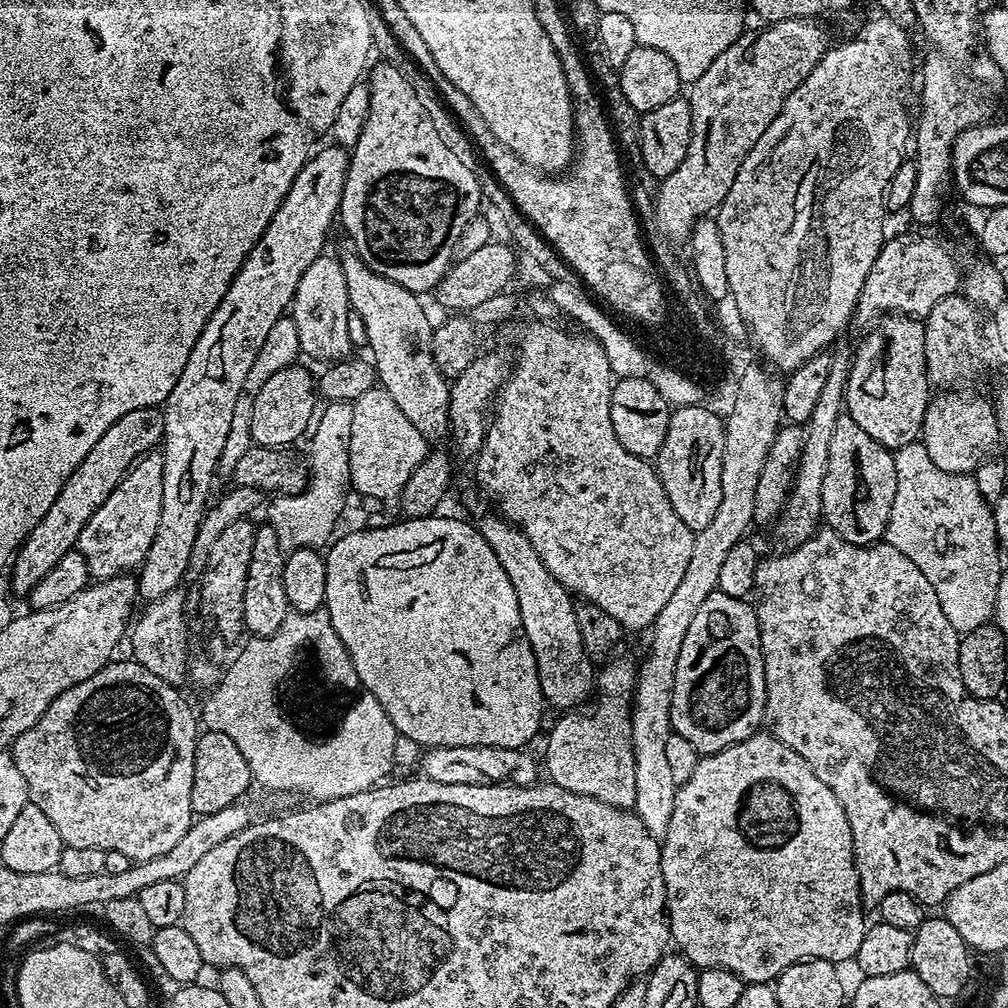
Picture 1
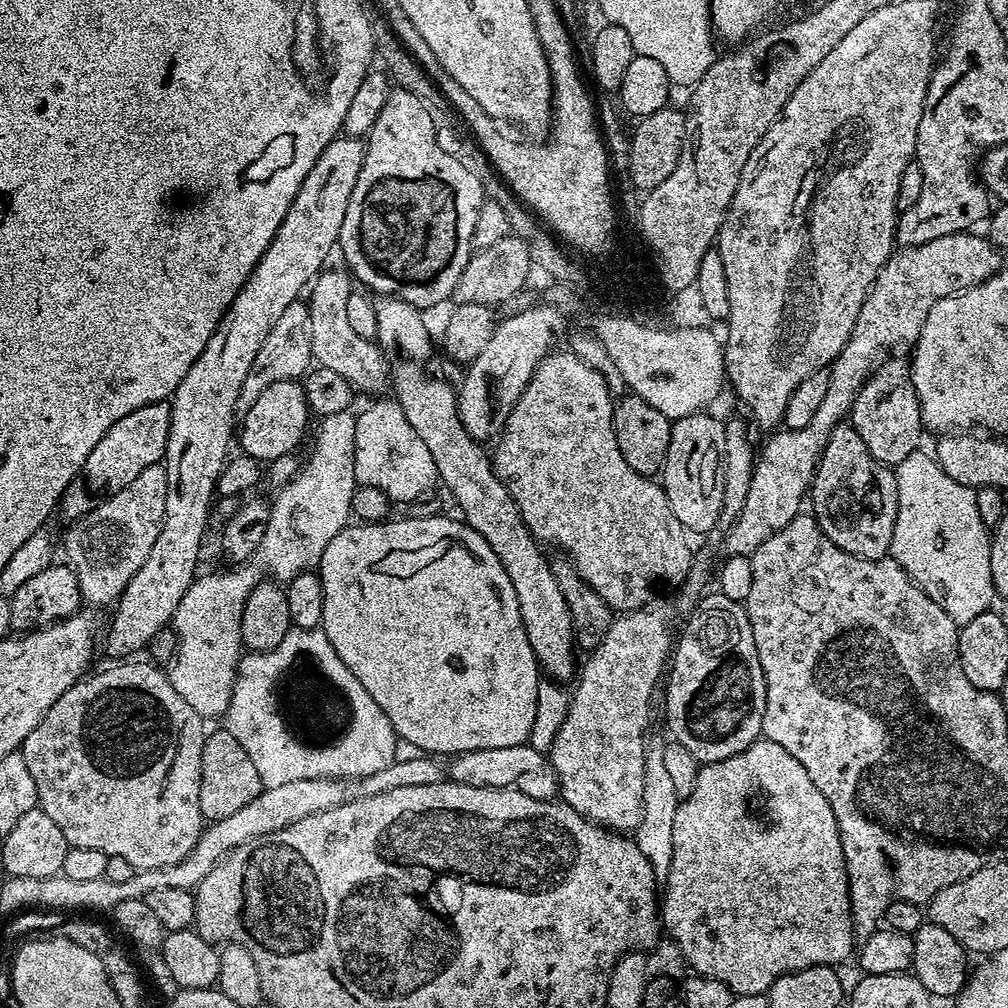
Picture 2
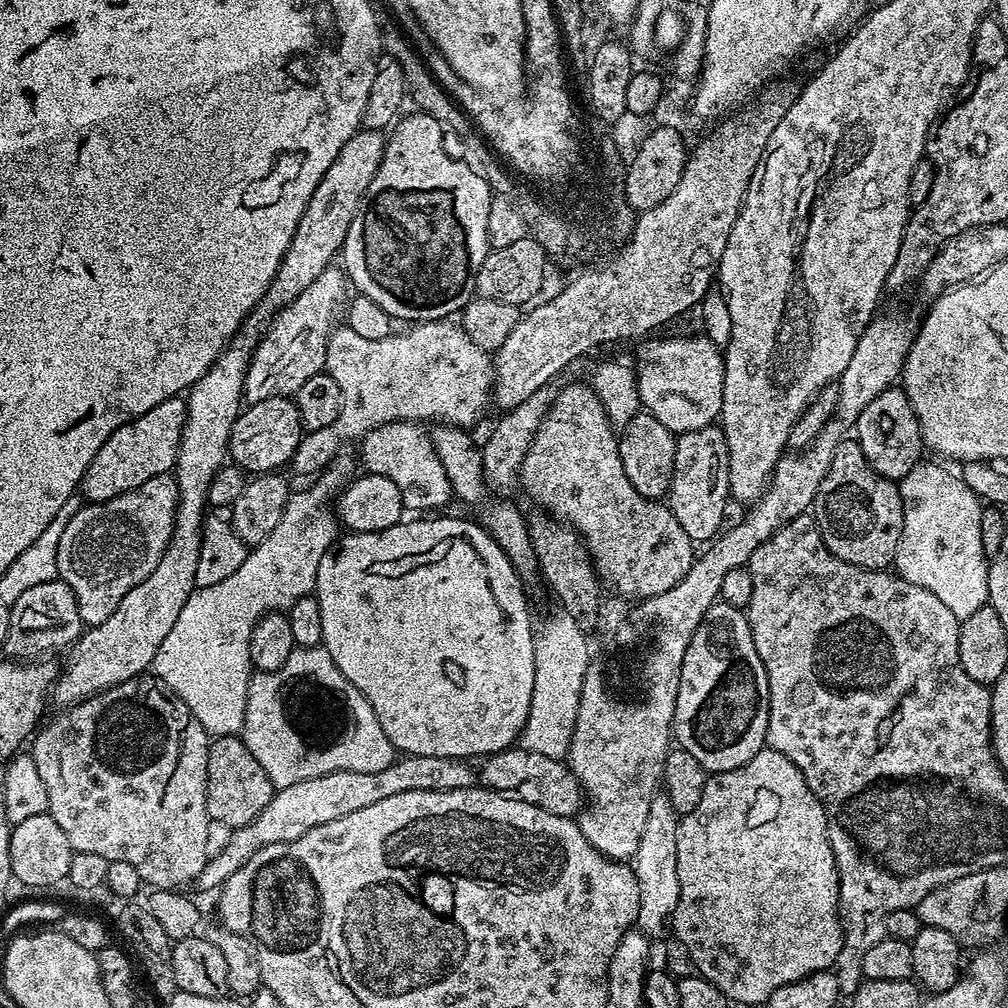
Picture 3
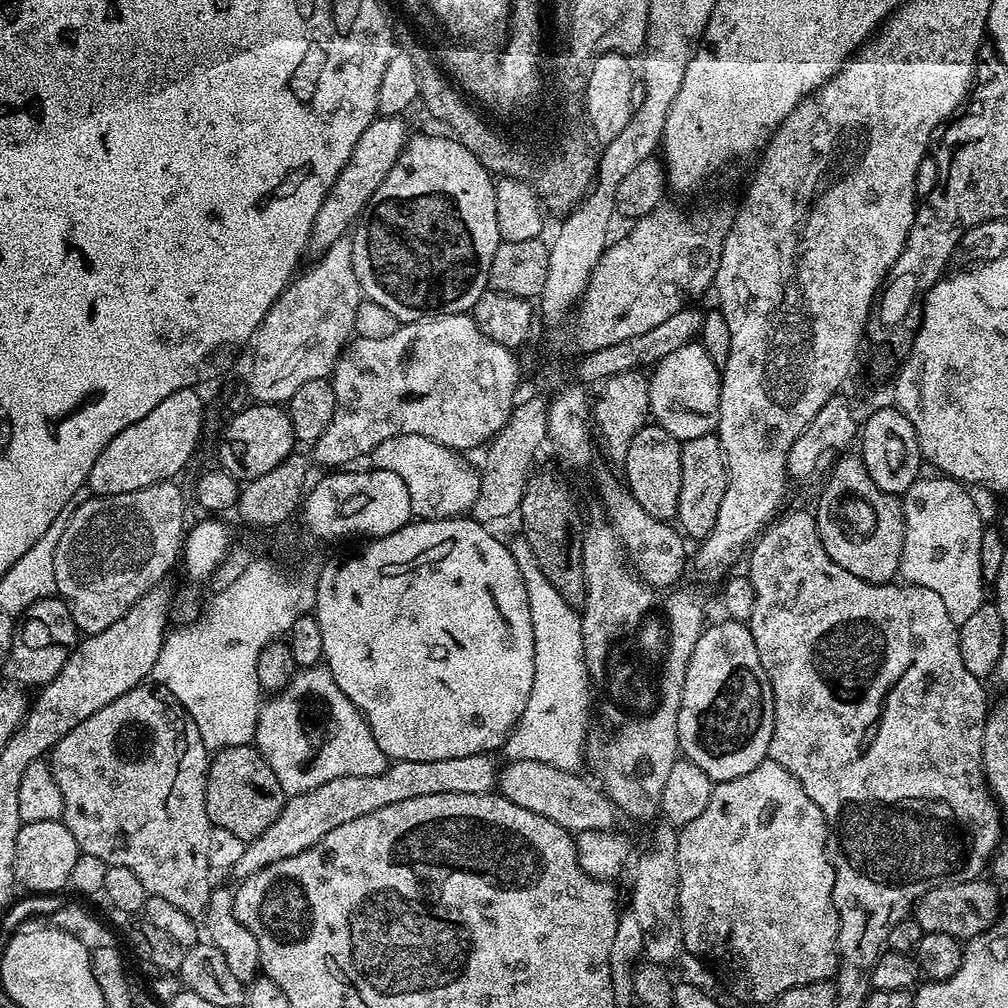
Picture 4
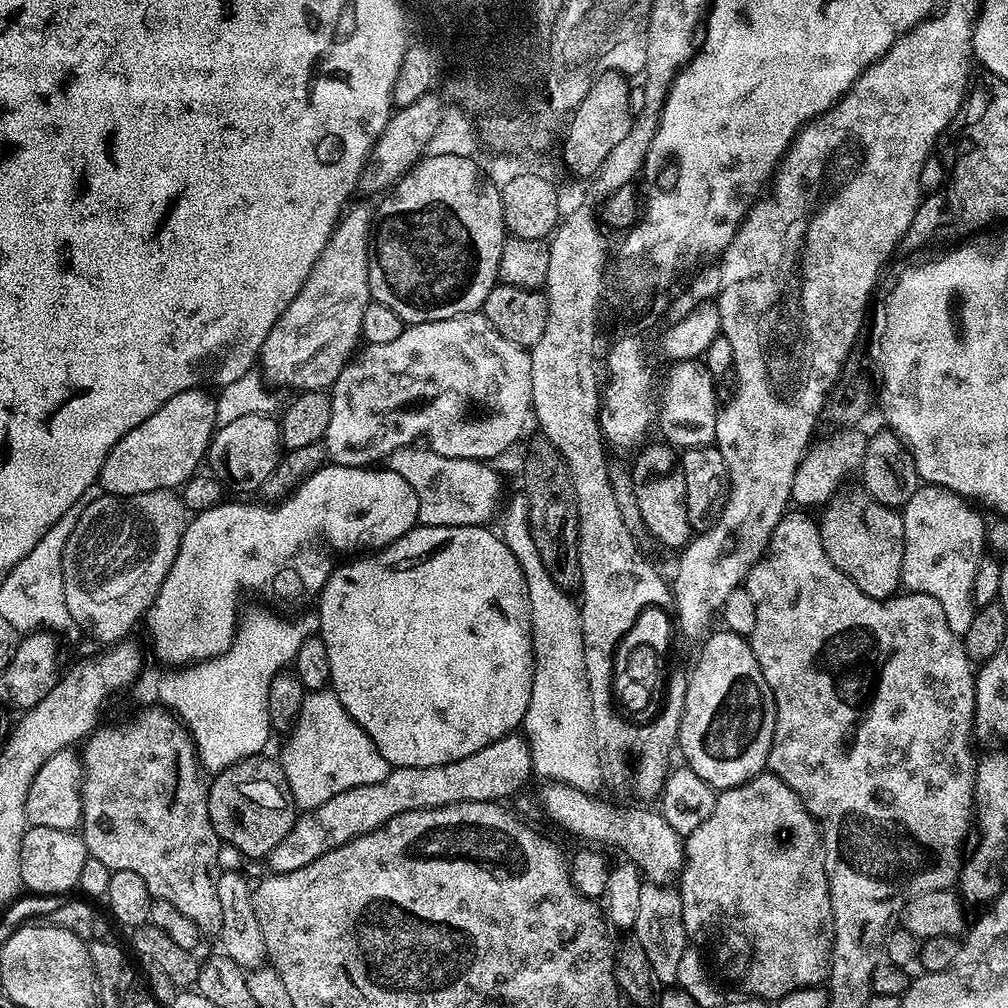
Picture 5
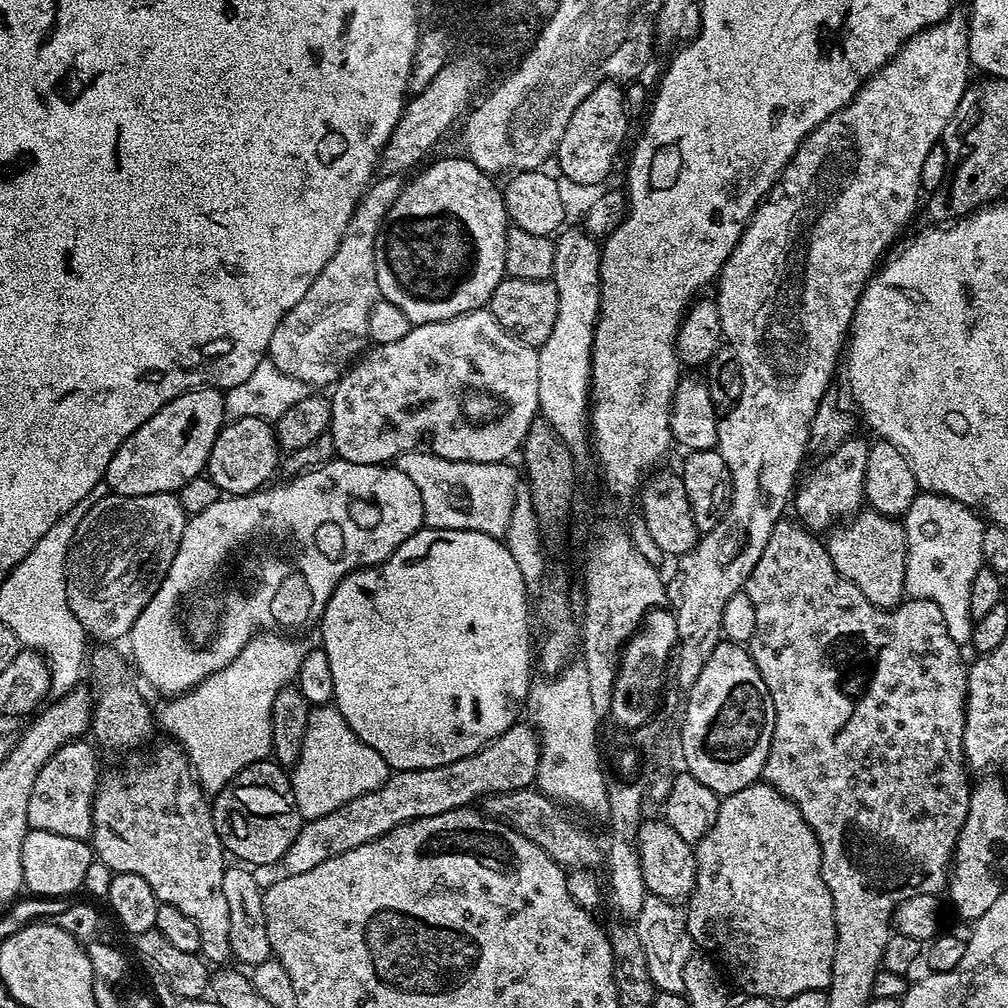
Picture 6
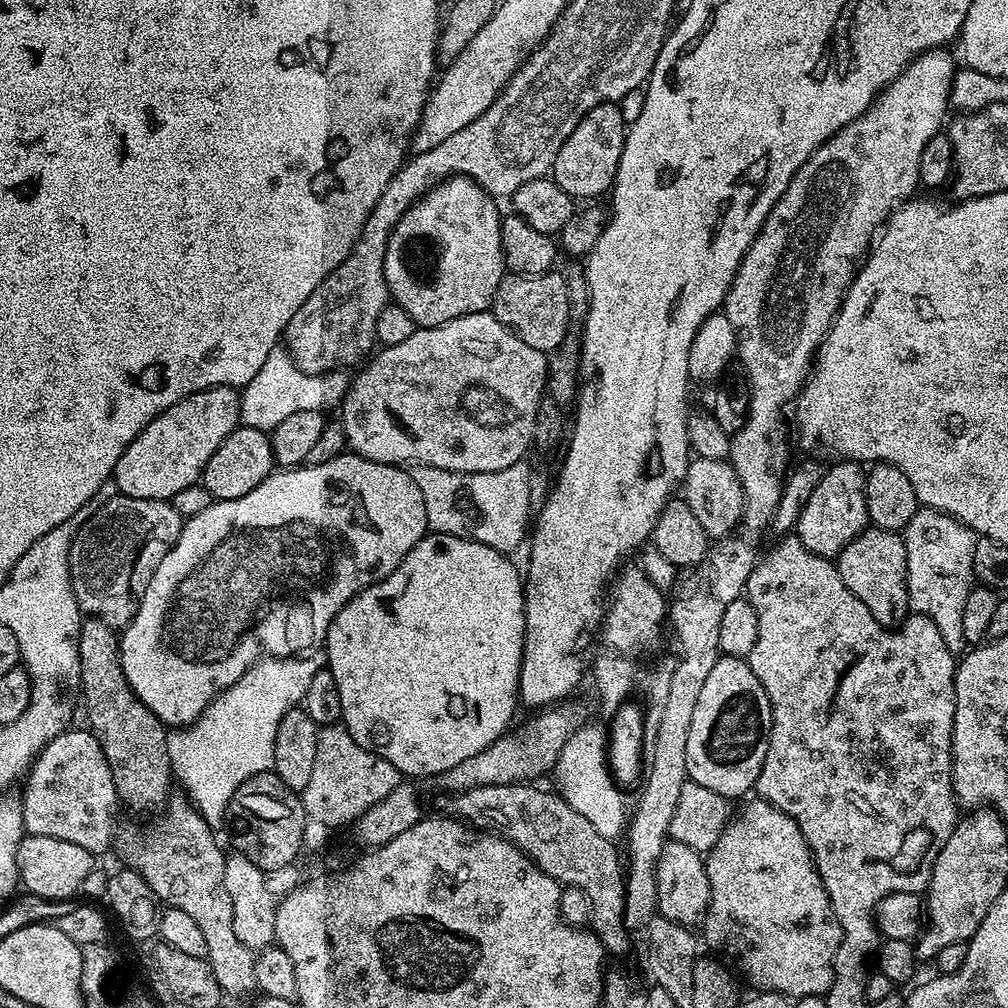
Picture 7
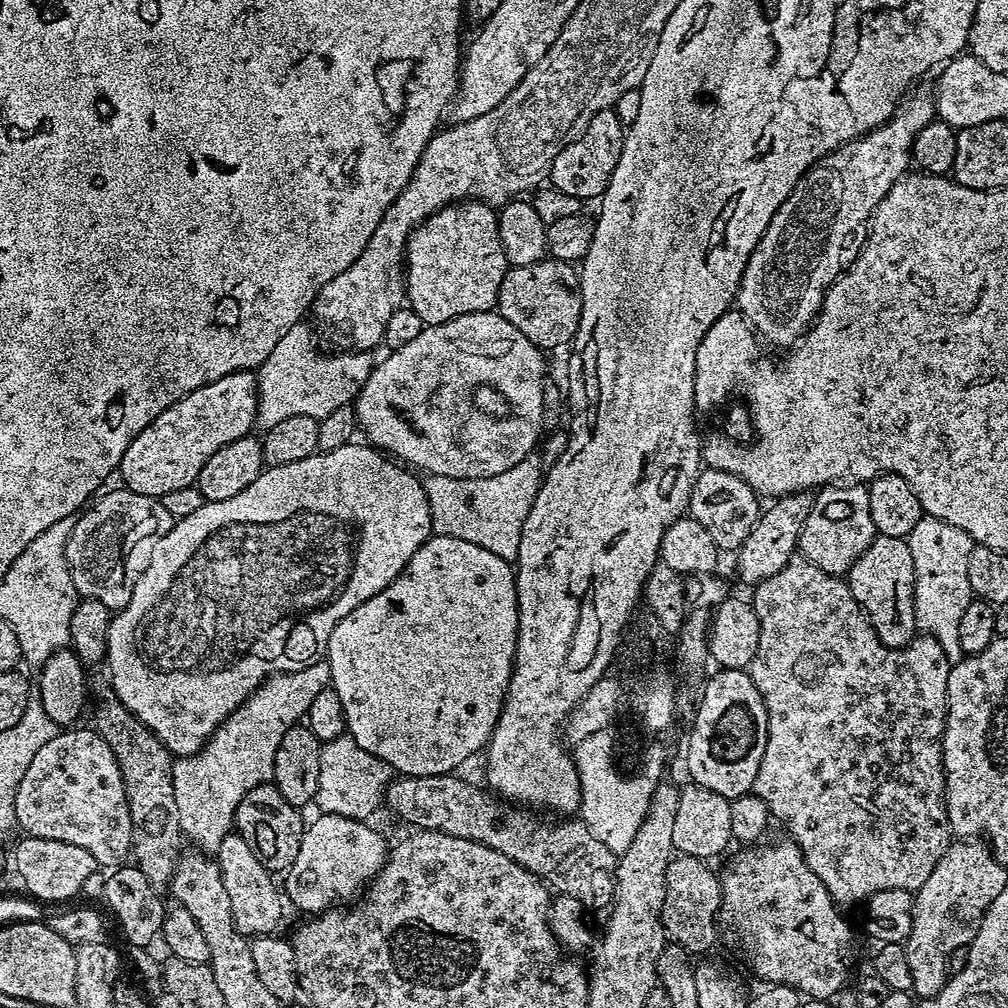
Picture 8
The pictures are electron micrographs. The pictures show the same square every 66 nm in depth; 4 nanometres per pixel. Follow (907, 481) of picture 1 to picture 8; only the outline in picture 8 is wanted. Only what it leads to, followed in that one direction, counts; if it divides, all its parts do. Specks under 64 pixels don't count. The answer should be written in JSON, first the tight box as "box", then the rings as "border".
{"box":[906,515,974,653],"border":[[[926,515],[918,522],[918,526],[914,526],[914,530],[910,530],[906,539],[910,554],[914,558],[914,610],[919,631],[936,639],[944,652],[955,653],[958,649],[958,621],[966,611],[966,606],[974,599],[968,575],[970,552],[974,542],[970,534],[966,534],[966,530],[958,530],[958,526],[950,526],[950,522],[942,522]]]}

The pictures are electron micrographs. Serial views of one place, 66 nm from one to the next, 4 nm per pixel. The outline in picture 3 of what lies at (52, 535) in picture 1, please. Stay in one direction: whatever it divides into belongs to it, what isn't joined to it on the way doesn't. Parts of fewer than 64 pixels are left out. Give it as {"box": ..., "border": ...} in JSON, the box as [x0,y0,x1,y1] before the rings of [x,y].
{"box":[79,395,188,502],"border":[[[183,395],[166,398],[166,402],[158,402],[154,410],[146,410],[138,418],[126,422],[94,454],[94,462],[85,470],[80,479],[79,495],[88,502],[103,502],[111,500],[118,494],[126,494],[146,478],[154,478],[158,474],[169,474],[176,467],[178,446],[182,438],[182,430],[186,422],[188,406]]]}

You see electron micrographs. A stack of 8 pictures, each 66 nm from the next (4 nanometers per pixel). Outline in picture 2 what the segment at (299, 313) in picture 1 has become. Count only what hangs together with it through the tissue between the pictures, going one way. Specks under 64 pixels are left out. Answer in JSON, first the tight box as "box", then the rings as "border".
{"box":[306,267,390,393],"border":[[[343,267],[321,271],[312,281],[306,296],[308,337],[312,343],[312,359],[319,367],[342,374],[357,393],[380,392],[390,384],[390,360],[379,343],[361,338],[346,319],[346,298],[354,290],[354,280]]]}

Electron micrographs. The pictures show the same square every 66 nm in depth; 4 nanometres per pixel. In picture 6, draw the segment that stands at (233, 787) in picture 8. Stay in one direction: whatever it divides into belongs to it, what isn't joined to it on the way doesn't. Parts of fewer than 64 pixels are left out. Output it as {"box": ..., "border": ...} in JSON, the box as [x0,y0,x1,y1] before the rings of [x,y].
{"box":[164,634,305,794],"border":[[[257,634],[222,670],[206,677],[202,683],[196,685],[191,692],[186,692],[175,697],[176,702],[164,712],[164,722],[173,732],[188,760],[192,763],[192,770],[196,780],[205,793],[215,794],[221,792],[226,785],[238,775],[248,764],[259,760],[269,759],[272,750],[272,711],[274,698],[278,698],[278,690],[289,687],[295,681],[302,666],[305,654],[303,647],[299,648],[292,640],[287,640],[287,635],[264,636]]]}

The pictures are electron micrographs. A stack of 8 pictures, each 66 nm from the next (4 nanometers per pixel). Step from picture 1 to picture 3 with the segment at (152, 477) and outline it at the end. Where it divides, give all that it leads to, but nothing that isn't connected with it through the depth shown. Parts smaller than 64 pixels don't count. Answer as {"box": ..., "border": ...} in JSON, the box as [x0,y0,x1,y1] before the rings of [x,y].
{"box":[56,474,179,625],"border":[[[158,474],[111,500],[85,503],[66,522],[66,530],[58,538],[56,574],[74,590],[78,614],[85,625],[106,622],[118,610],[118,602],[158,566],[172,537],[179,501],[175,475]]]}

